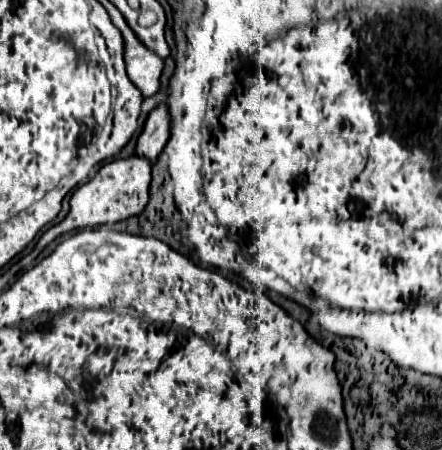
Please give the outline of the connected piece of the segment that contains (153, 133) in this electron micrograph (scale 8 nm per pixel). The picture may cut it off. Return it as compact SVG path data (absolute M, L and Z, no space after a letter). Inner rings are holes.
M161 104L149 114L145 128L137 140L135 154L155 162L159 152L163 150L167 138L169 138L169 112L167 112L167 106Z

